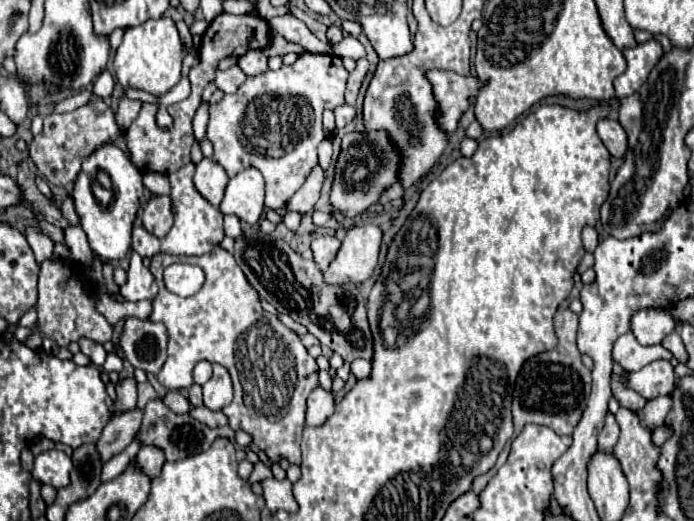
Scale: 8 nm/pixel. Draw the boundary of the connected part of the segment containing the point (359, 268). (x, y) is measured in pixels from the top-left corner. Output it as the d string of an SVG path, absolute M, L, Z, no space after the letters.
M355 225L347 231L335 261L323 271L327 285L339 287L361 283L371 277L381 245L381 229L377 225Z

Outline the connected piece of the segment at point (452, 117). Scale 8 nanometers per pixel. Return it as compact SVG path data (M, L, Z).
M437 69L429 71L427 77L433 83L433 93L439 105L439 125L447 133L453 133L457 129L459 117L469 107L469 99L481 89L481 81L477 77L461 77L457 73Z

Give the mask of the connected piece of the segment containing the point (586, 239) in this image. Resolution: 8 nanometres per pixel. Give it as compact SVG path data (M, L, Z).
M585 227L583 229L583 245L591 253L595 251L595 247L597 247L597 231L593 227Z

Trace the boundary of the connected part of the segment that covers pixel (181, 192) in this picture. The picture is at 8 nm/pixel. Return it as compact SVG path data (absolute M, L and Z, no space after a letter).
M189 163L181 167L179 171L169 175L171 181L171 199L175 205L175 223L171 231L163 238L151 235L143 226L134 227L132 231L132 248L141 257L153 257L155 253L169 253L179 257L191 257L191 255L203 255L209 253L215 245L219 245L225 237L223 233L223 215L217 207L213 207L209 201L205 201L199 191L193 187L193 171L195 165Z

